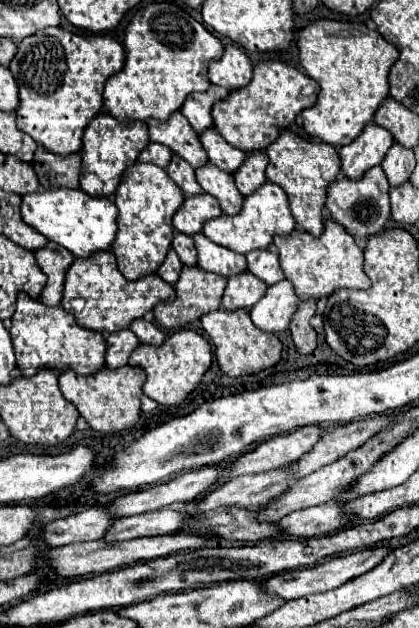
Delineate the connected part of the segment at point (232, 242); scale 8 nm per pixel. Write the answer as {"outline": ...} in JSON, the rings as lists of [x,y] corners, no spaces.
{"outline":[[[264,182],[256,192],[252,192],[250,196],[244,196],[244,204],[242,210],[236,216],[228,216],[222,214],[218,218],[212,218],[204,224],[204,234],[220,244],[220,246],[228,246],[230,250],[236,250],[238,254],[248,254],[250,250],[258,250],[258,248],[268,248],[272,244],[272,236],[278,232],[280,236],[290,234],[296,228],[296,220],[290,212],[288,206],[288,196],[284,194],[284,190],[274,184],[274,182]]]}

